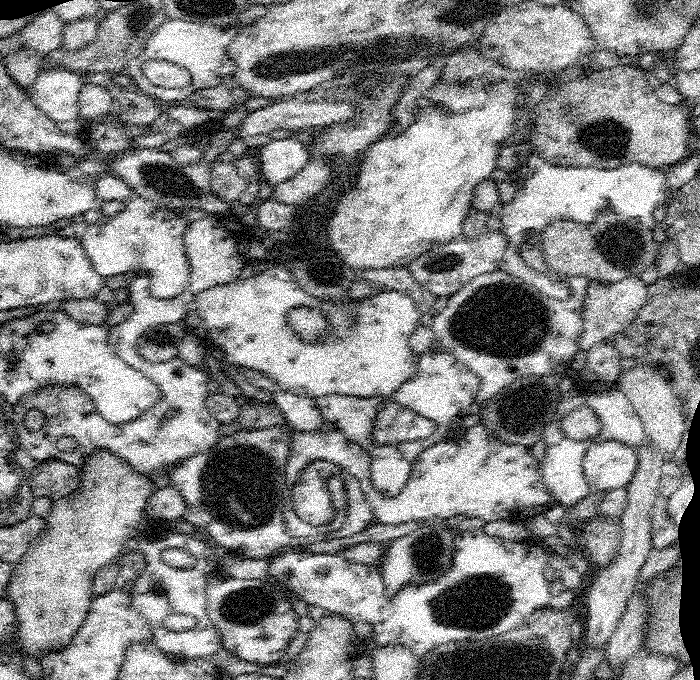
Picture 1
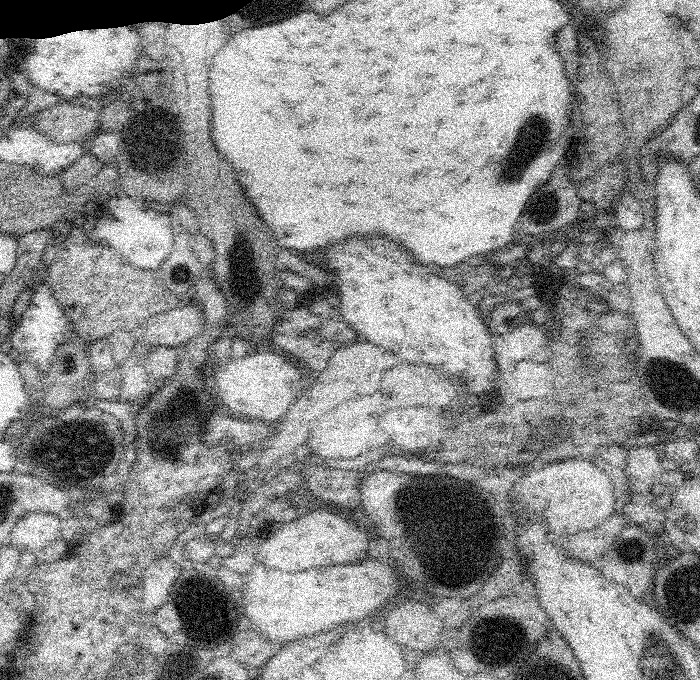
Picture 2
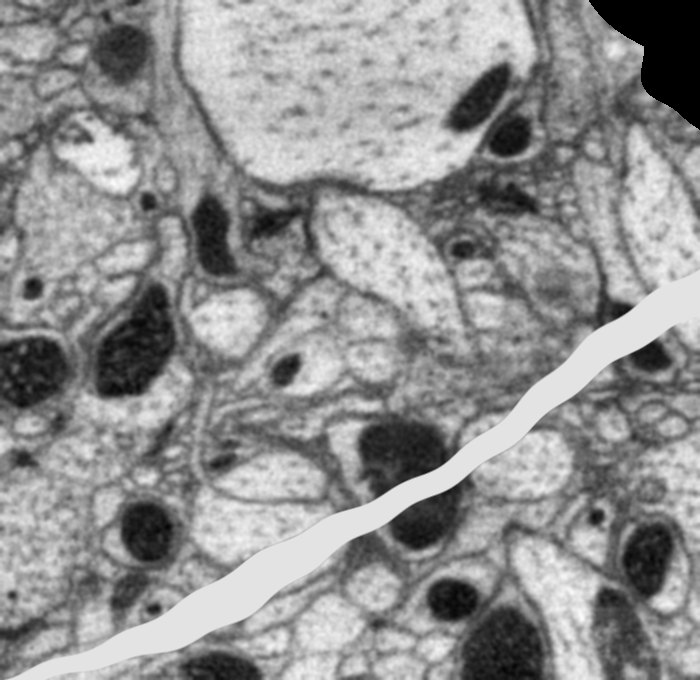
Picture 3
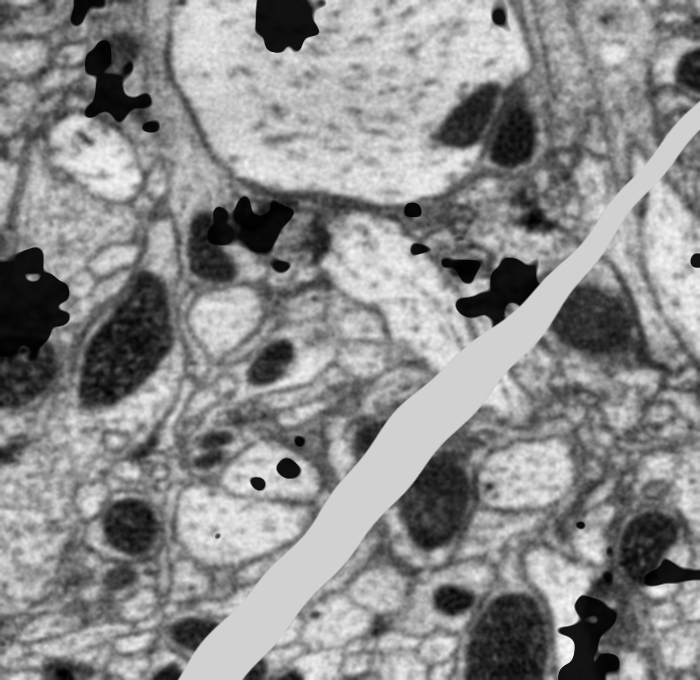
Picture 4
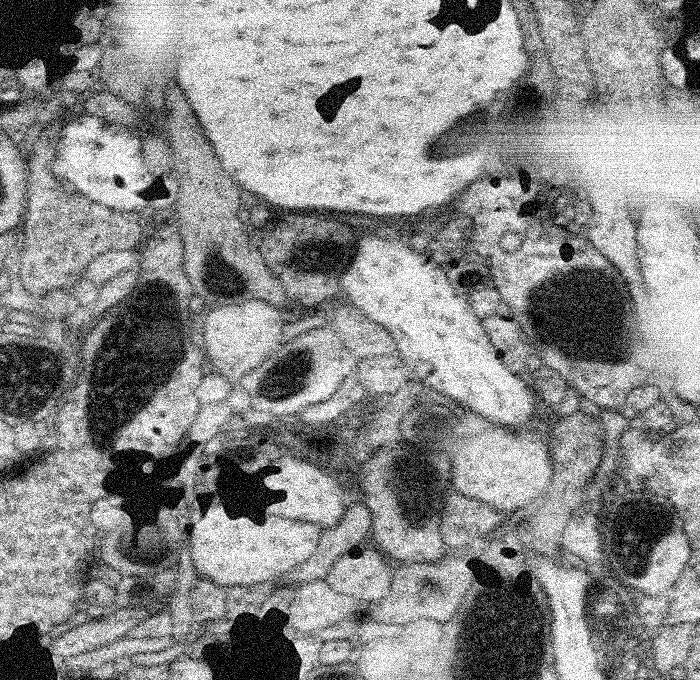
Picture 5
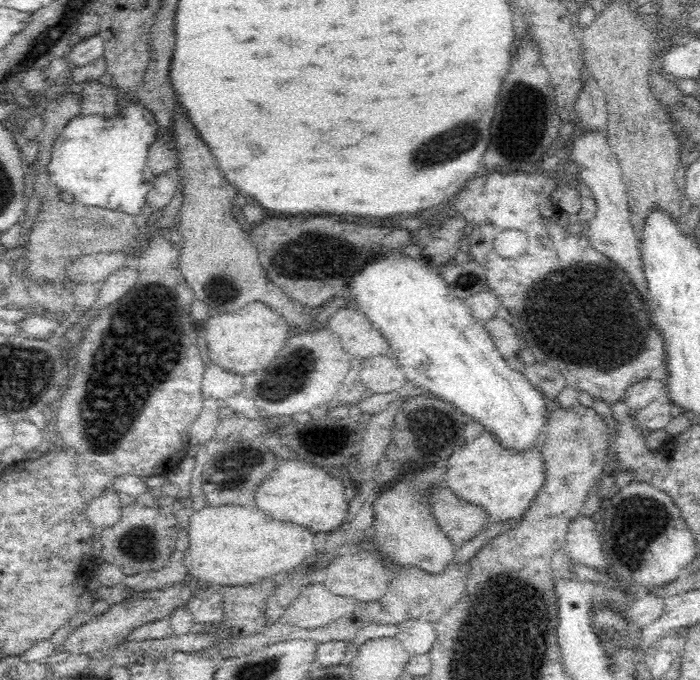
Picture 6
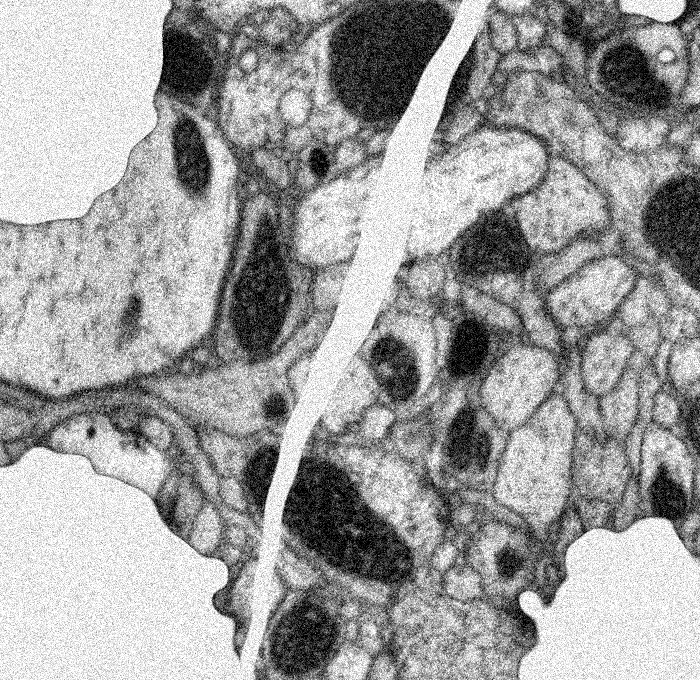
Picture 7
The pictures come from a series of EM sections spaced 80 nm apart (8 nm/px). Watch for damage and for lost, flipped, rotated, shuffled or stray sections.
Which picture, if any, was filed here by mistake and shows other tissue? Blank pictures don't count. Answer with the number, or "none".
1

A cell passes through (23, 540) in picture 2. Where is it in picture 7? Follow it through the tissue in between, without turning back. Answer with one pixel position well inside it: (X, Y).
(350, 667)

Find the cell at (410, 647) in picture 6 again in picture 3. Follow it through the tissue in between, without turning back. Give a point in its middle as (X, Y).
(434, 647)

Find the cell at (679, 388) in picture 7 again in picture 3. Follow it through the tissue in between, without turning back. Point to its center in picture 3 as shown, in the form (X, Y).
(398, 671)

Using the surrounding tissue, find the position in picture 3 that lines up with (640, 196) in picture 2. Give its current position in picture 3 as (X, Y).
(607, 138)

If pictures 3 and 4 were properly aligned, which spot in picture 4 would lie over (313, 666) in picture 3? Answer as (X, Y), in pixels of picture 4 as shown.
(320, 660)

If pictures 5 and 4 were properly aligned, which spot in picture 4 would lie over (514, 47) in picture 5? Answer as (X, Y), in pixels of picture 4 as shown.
(507, 41)

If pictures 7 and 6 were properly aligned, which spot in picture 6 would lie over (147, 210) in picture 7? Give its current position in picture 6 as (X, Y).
(369, 123)

